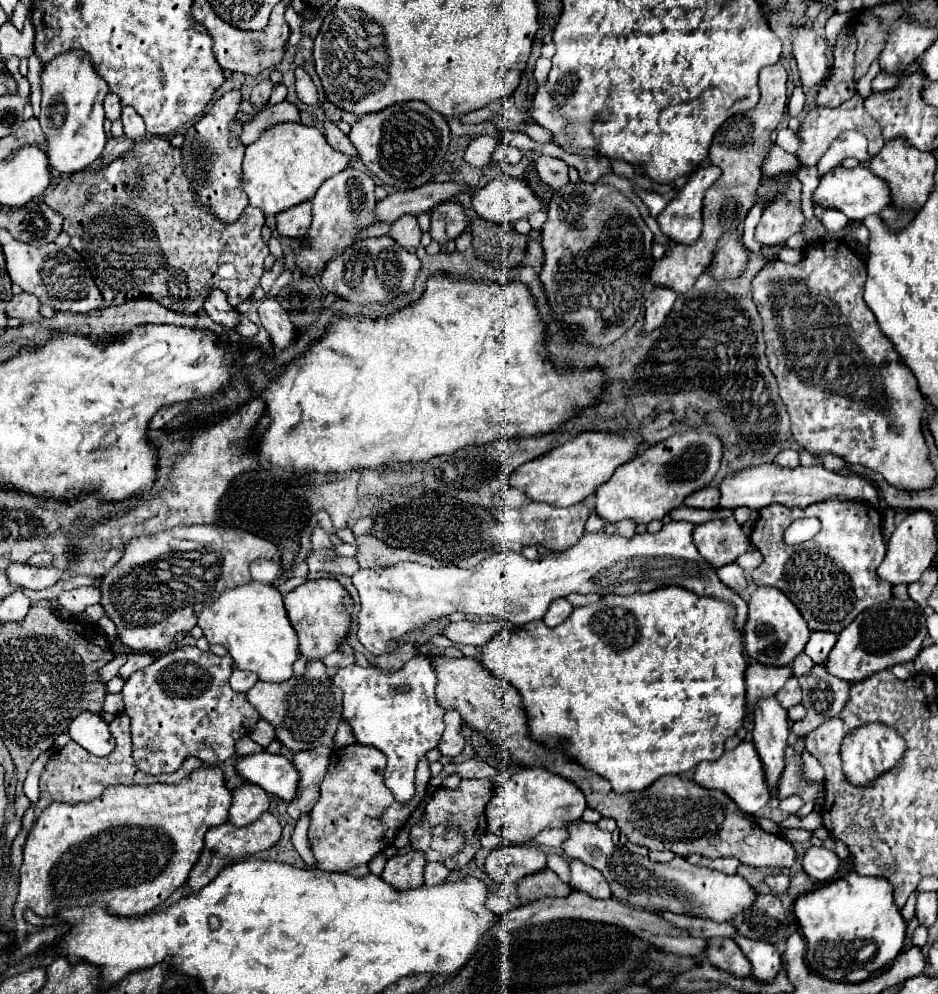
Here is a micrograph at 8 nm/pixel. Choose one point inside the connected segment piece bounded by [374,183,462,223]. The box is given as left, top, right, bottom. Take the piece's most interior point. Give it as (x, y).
(413, 201)

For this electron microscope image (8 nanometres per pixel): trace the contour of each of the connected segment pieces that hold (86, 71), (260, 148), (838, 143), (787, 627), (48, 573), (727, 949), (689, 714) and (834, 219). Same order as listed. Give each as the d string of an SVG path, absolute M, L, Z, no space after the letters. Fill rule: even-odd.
M66 51L56 55L48 65L42 67L40 73L40 89L42 89L42 113L40 125L48 137L48 161L50 167L62 175L70 175L82 171L92 161L100 157L106 145L104 133L104 99L108 95L106 83L94 71L90 57L84 51ZM62 115L62 123L56 125L52 119Z
M278 123L264 129L254 143L246 145L242 191L248 195L252 207L260 207L266 215L278 215L312 199L322 181L344 171L346 165L350 165L350 157L334 151L316 127L302 123Z
M846 131L842 133L832 145L830 149L822 155L822 159L818 161L818 175L826 175L830 169L834 169L842 159L846 157L854 157L860 163L868 163L870 155L866 151L866 137L858 131Z
M758 587L750 601L750 611L748 611L748 621L744 627L744 649L748 657L752 657L758 663L764 665L790 665L798 653L808 643L810 629L806 627L806 621L802 619L798 607L778 589L774 587Z
M12 563L10 567L6 567L6 575L12 585L32 591L52 587L62 577L62 573L56 567L44 569L44 567L30 567L26 563Z
M722 937L710 939L706 957L714 967L728 971L736 977L748 977L752 973L750 963L746 961L740 947L732 939L722 939Z
M662 587L650 593L638 593L632 597L618 597L608 595L602 597L598 603L588 607L578 607L572 611L572 615L566 619L566 623L554 627L550 631L542 621L526 623L522 625L522 631L514 631L510 635L508 631L500 631L494 641L486 643L482 647L482 665L496 675L498 679L510 683L514 689L520 691L526 713L530 719L530 731L532 737L546 743L556 745L560 741L568 741L568 755L582 763L586 769L606 777L616 793L630 793L630 791L642 791L650 787L656 779L664 775L680 775L694 771L700 761L714 761L724 753L724 741L744 725L746 719L746 683L744 683L744 671L748 667L746 657L742 655L742 635L734 629L734 607L730 603L722 603L718 599L710 597L698 597L696 593L682 589L682 587Z
M824 209L822 225L824 225L826 231L840 231L840 229L844 229L848 225L848 217L842 211L838 213L836 209Z

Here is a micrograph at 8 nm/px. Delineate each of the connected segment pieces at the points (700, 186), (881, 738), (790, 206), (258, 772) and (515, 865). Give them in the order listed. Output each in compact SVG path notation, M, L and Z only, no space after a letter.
M714 165L698 167L678 195L658 215L660 229L678 243L694 243L702 233L702 199L720 171Z
M866 725L856 731L852 731L844 743L842 743L842 759L844 759L844 773L854 785L864 785L874 781L884 771L898 765L902 751L904 751L904 739L886 725Z
M786 173L784 189L764 209L762 219L756 227L756 239L762 245L782 245L790 235L798 233L806 221L800 209L800 187L796 175Z
M254 753L242 757L236 765L238 773L254 785L260 785L264 791L290 803L298 795L298 769L284 755Z
M500 845L486 857L486 873L500 883L516 883L546 867L546 853L536 845Z

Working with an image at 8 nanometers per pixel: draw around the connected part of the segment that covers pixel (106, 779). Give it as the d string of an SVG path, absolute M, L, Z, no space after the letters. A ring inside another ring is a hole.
M120 713L114 717L114 721L110 723L110 733L116 741L116 747L110 755L106 757L94 757L92 753L88 753L86 749L82 749L78 743L70 741L66 747L58 749L52 757L50 763L46 765L46 771L42 773L40 779L40 799L36 801L36 817L42 813L42 809L46 805L50 805L52 801L66 801L66 803L80 803L80 801L90 801L96 799L98 795L102 795L102 791L110 785L152 785L152 783L174 783L180 781L182 777L188 777L196 767L202 765L200 759L196 757L188 757L182 767L170 775L158 775L158 777L150 777L150 775L142 775L142 771L138 771L132 763L132 741L130 741L130 719Z

